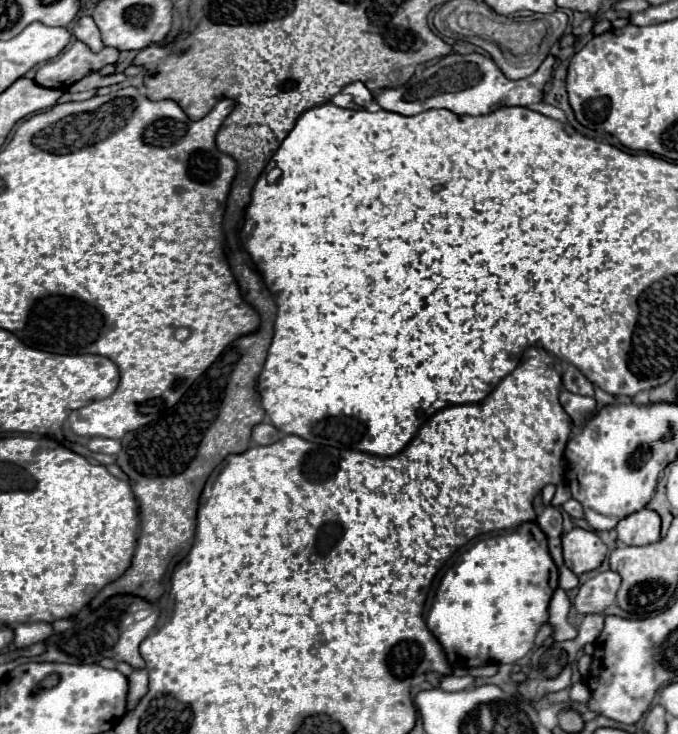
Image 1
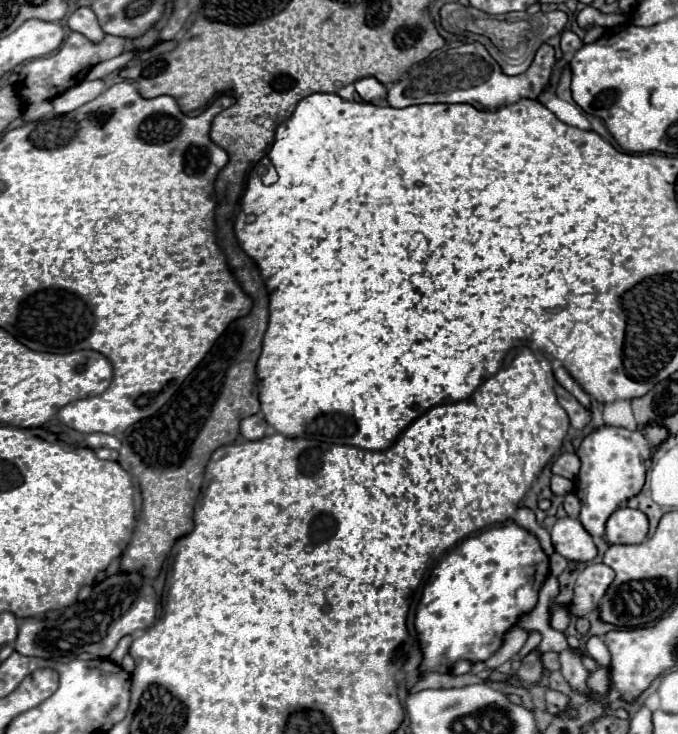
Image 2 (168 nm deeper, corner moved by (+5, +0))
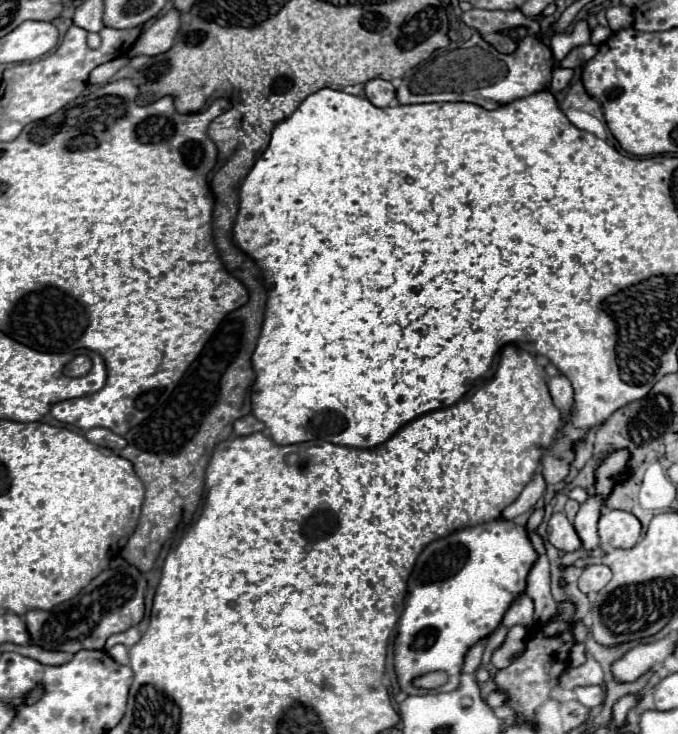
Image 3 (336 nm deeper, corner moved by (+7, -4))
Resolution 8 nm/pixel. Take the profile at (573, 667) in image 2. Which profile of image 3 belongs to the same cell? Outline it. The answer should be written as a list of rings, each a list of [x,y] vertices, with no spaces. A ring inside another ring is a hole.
[[[576,687],[576,699],[586,707],[598,707],[604,703],[604,689],[602,687]]]

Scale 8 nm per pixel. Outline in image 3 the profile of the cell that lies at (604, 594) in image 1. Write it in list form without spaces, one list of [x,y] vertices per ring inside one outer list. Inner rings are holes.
[[[588,565],[578,581],[578,587],[588,593],[588,591],[600,591],[608,581],[612,579],[612,571],[606,565]]]

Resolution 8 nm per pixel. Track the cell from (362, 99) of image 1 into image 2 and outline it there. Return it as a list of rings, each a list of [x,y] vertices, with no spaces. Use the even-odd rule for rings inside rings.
[[[364,77],[354,83],[356,93],[362,97],[362,101],[372,105],[386,105],[386,87],[378,83],[374,77]]]

